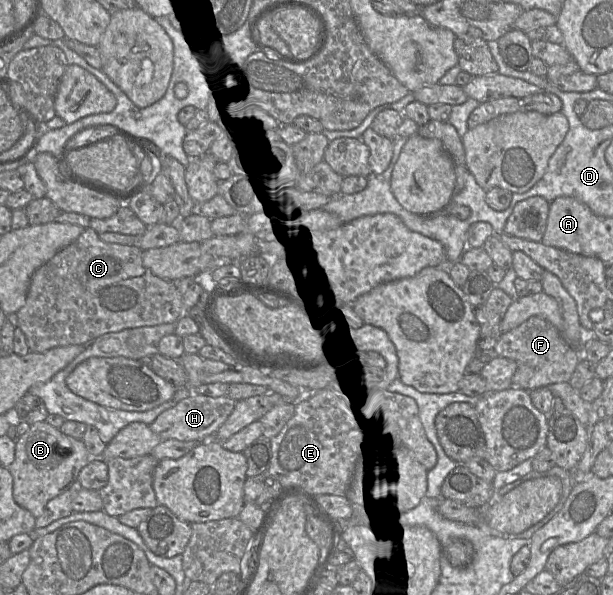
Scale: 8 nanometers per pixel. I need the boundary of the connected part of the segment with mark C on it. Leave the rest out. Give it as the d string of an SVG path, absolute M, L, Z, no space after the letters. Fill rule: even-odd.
M91 227L57 252L33 274L24 306L17 312L31 352L45 352L68 345L87 345L97 337L128 328L176 323L185 313L183 295L175 283L154 275L143 265L143 250L131 245L107 243Z

